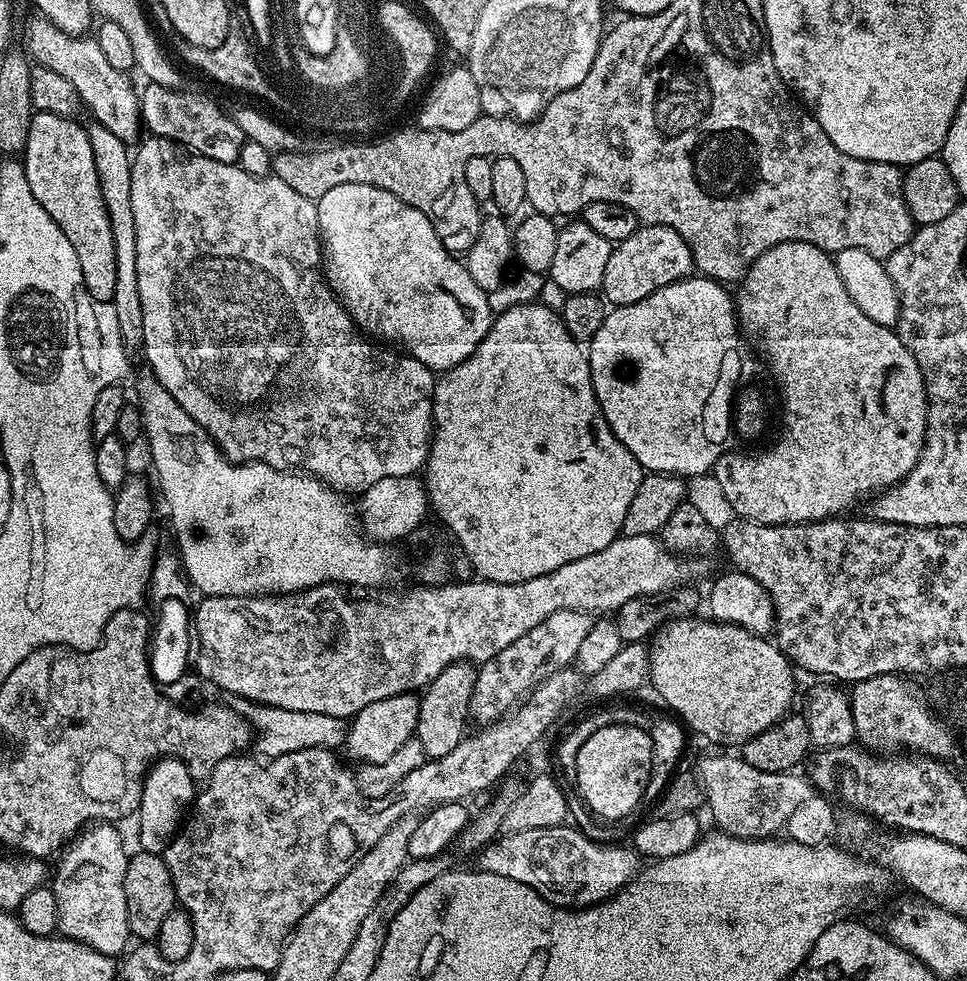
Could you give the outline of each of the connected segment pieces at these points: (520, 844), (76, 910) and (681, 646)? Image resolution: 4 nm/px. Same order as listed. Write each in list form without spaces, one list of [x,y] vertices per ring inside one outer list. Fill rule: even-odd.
[[[568,827],[522,830],[501,835],[479,853],[479,871],[522,882],[546,902],[569,910],[601,904],[636,879],[642,860],[631,847],[599,844],[583,836],[578,829]]]
[[[100,822],[81,831],[74,842],[63,849],[56,877],[50,880],[52,893],[58,902],[59,935],[78,940],[95,952],[113,958],[119,957],[129,947],[130,941],[124,889],[129,853],[124,852],[124,840],[116,828],[119,827],[115,823]]]
[[[687,616],[685,620],[672,620],[663,624],[651,637],[648,653],[650,688],[673,708],[671,711],[691,731],[693,728],[710,743],[743,746],[747,740],[762,734],[789,715],[791,708],[788,707],[796,696],[797,673],[780,645],[771,639],[737,628],[735,624],[722,624],[711,618],[700,619]]]

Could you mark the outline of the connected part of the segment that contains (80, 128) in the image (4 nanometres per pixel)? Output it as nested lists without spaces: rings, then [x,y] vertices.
[[[33,111],[22,163],[26,170],[26,182],[30,182],[34,198],[38,198],[38,206],[42,206],[42,210],[46,210],[46,214],[58,222],[58,230],[62,230],[70,246],[74,246],[74,254],[78,254],[78,266],[82,266],[82,282],[86,290],[90,290],[90,298],[110,304],[116,285],[114,237],[110,231],[110,218],[106,214],[106,202],[102,202],[98,170],[94,170],[94,150],[90,150],[87,127],[83,123],[80,125],[72,116]]]

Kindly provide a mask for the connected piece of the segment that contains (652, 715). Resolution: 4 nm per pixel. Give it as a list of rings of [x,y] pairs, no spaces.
[[[604,708],[601,712],[592,712],[589,716],[582,717],[561,738],[560,745],[556,748],[556,760],[560,763],[562,771],[568,772],[568,774],[575,773],[578,750],[582,746],[582,742],[586,742],[586,738],[590,738],[590,734],[598,734],[598,730],[602,730],[611,724],[629,724],[645,732],[652,743],[652,773],[644,791],[644,800],[648,802],[650,800],[652,802],[659,801],[664,794],[664,789],[668,786],[668,781],[677,771],[678,765],[676,763],[679,762],[680,755],[684,752],[685,725],[679,719],[673,718],[671,715],[668,716],[663,716],[660,712],[651,712],[648,708]]]

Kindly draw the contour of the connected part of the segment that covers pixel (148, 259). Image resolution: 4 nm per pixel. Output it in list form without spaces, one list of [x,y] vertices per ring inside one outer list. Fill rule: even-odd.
[[[149,135],[149,136],[148,136],[148,137],[147,137],[147,138],[144,138],[144,139],[141,139],[141,140],[140,140],[140,141],[139,141],[139,144],[138,144],[138,147],[137,147],[137,148],[136,148],[136,149],[135,149],[135,152],[134,152],[134,155],[133,155],[133,156],[132,156],[132,173],[131,173],[131,174],[130,174],[130,206],[131,206],[131,207],[132,207],[132,208],[133,208],[133,209],[134,209],[134,227],[135,227],[135,229],[136,229],[136,233],[138,233],[138,295],[140,295],[140,296],[141,296],[141,297],[142,297],[142,330],[143,330],[143,331],[144,331],[144,346],[143,346],[143,349],[142,349],[142,356],[145,356],[145,358],[146,358],[146,359],[148,359],[148,364],[149,364],[149,366],[150,366],[150,367],[152,367],[152,368],[149,368],[149,369],[150,369],[150,372],[151,372],[151,375],[153,375],[153,376],[156,376],[156,377],[157,377],[157,378],[158,378],[158,382],[162,382],[162,386],[166,386],[166,390],[170,390],[170,398],[174,398],[174,399],[175,399],[175,400],[177,400],[177,401],[178,401],[178,406],[182,406],[182,410],[186,410],[186,414],[190,414],[190,418],[194,418],[194,422],[198,422],[198,426],[202,426],[202,427],[203,427],[203,428],[205,428],[205,430],[207,430],[207,431],[208,431],[208,433],[209,433],[209,434],[210,434],[210,438],[211,438],[211,439],[212,439],[212,440],[213,440],[213,442],[214,442],[214,443],[215,443],[215,444],[217,444],[217,445],[218,445],[218,446],[219,446],[219,447],[220,447],[220,450],[221,450],[221,452],[223,452],[223,454],[224,454],[224,457],[225,457],[225,458],[226,458],[226,459],[228,459],[228,460],[232,460],[232,461],[234,461],[234,462],[235,462],[235,464],[250,464],[250,463],[253,463],[253,462],[263,462],[263,463],[266,463],[266,464],[270,464],[270,465],[272,465],[272,467],[273,467],[273,468],[283,468],[283,469],[285,469],[285,470],[303,470],[303,471],[304,471],[304,472],[305,472],[305,473],[308,473],[308,474],[311,474],[311,475],[313,475],[313,476],[315,476],[315,477],[316,477],[316,479],[317,479],[317,480],[321,480],[321,481],[322,481],[322,483],[324,483],[324,484],[328,484],[328,485],[330,485],[330,486],[331,486],[331,488],[335,488],[335,489],[336,489],[336,491],[337,491],[337,492],[339,492],[339,493],[341,493],[341,494],[353,494],[353,493],[352,493],[352,492],[356,492],[356,493],[355,493],[355,494],[362,494],[362,493],[363,493],[363,492],[365,492],[365,490],[366,490],[366,489],[367,489],[367,488],[369,488],[369,487],[370,487],[370,486],[374,486],[374,482],[382,482],[382,478],[402,478],[402,477],[403,477],[403,476],[414,476],[414,475],[417,475],[417,473],[419,473],[419,472],[420,472],[420,471],[421,471],[421,469],[423,469],[423,468],[424,468],[424,467],[425,467],[425,465],[427,465],[427,463],[428,463],[428,453],[429,453],[429,451],[430,451],[430,449],[431,449],[431,447],[432,447],[432,433],[433,433],[433,431],[434,431],[434,425],[433,425],[433,422],[432,422],[432,399],[433,399],[433,398],[434,398],[434,390],[435,390],[435,389],[436,389],[436,382],[437,382],[437,377],[436,377],[436,376],[435,376],[435,375],[434,375],[434,373],[433,373],[433,371],[432,371],[432,369],[431,369],[431,368],[427,368],[427,367],[426,367],[426,366],[425,366],[425,365],[424,365],[424,364],[423,364],[423,363],[422,363],[422,362],[418,362],[418,361],[417,361],[417,360],[416,360],[416,359],[414,359],[414,358],[413,358],[413,356],[409,356],[409,355],[407,355],[407,354],[401,354],[401,353],[400,353],[400,352],[399,352],[399,351],[396,351],[396,350],[385,350],[385,349],[384,349],[384,348],[383,348],[383,347],[380,347],[380,346],[377,346],[377,345],[376,345],[376,344],[375,344],[375,343],[373,343],[373,341],[372,341],[372,340],[371,340],[371,339],[369,339],[369,337],[368,337],[368,336],[367,336],[367,335],[365,335],[365,333],[364,333],[364,332],[363,332],[363,331],[361,331],[361,329],[359,329],[359,328],[357,328],[357,326],[356,326],[356,324],[355,324],[355,323],[354,323],[354,322],[353,322],[353,321],[352,321],[352,317],[351,317],[351,316],[349,316],[349,315],[348,315],[348,311],[346,311],[346,310],[345,310],[345,309],[344,309],[344,307],[343,307],[343,306],[341,306],[341,304],[340,304],[340,301],[339,301],[339,300],[337,300],[337,298],[336,298],[336,296],[335,296],[335,294],[334,294],[334,293],[332,293],[332,290],[331,290],[331,288],[329,288],[329,287],[328,287],[328,281],[327,281],[327,280],[325,280],[325,279],[324,279],[324,274],[323,274],[323,271],[322,271],[322,249],[321,249],[321,246],[320,246],[320,227],[319,227],[319,226],[318,226],[318,210],[317,210],[317,209],[316,209],[316,201],[315,201],[315,200],[311,200],[311,199],[310,199],[310,198],[306,198],[306,197],[305,197],[305,196],[303,196],[303,195],[302,195],[302,194],[298,194],[298,190],[294,190],[294,189],[293,189],[293,188],[291,188],[291,186],[286,186],[286,182],[282,182],[282,181],[281,181],[281,180],[280,180],[280,179],[278,179],[278,177],[276,177],[276,175],[274,175],[274,174],[267,174],[267,175],[268,175],[268,176],[251,176],[251,174],[250,174],[250,173],[248,173],[248,172],[247,172],[247,170],[246,170],[246,169],[244,169],[244,168],[240,168],[240,167],[241,167],[241,165],[240,165],[240,164],[239,164],[239,163],[234,163],[234,164],[227,164],[227,163],[226,163],[226,162],[214,162],[214,161],[213,161],[213,160],[211,160],[211,159],[210,159],[210,158],[206,158],[206,157],[205,157],[205,156],[198,156],[198,155],[193,155],[193,156],[192,156],[192,157],[191,157],[191,159],[192,159],[192,160],[183,160],[183,158],[182,158],[182,157],[180,157],[180,156],[179,156],[179,154],[178,154],[178,153],[176,153],[176,151],[178,151],[178,148],[177,148],[177,145],[176,145],[176,144],[175,144],[175,143],[173,143],[173,141],[170,141],[170,140],[164,140],[164,139],[162,139],[162,137],[160,137],[160,136],[154,136],[154,135]]]

